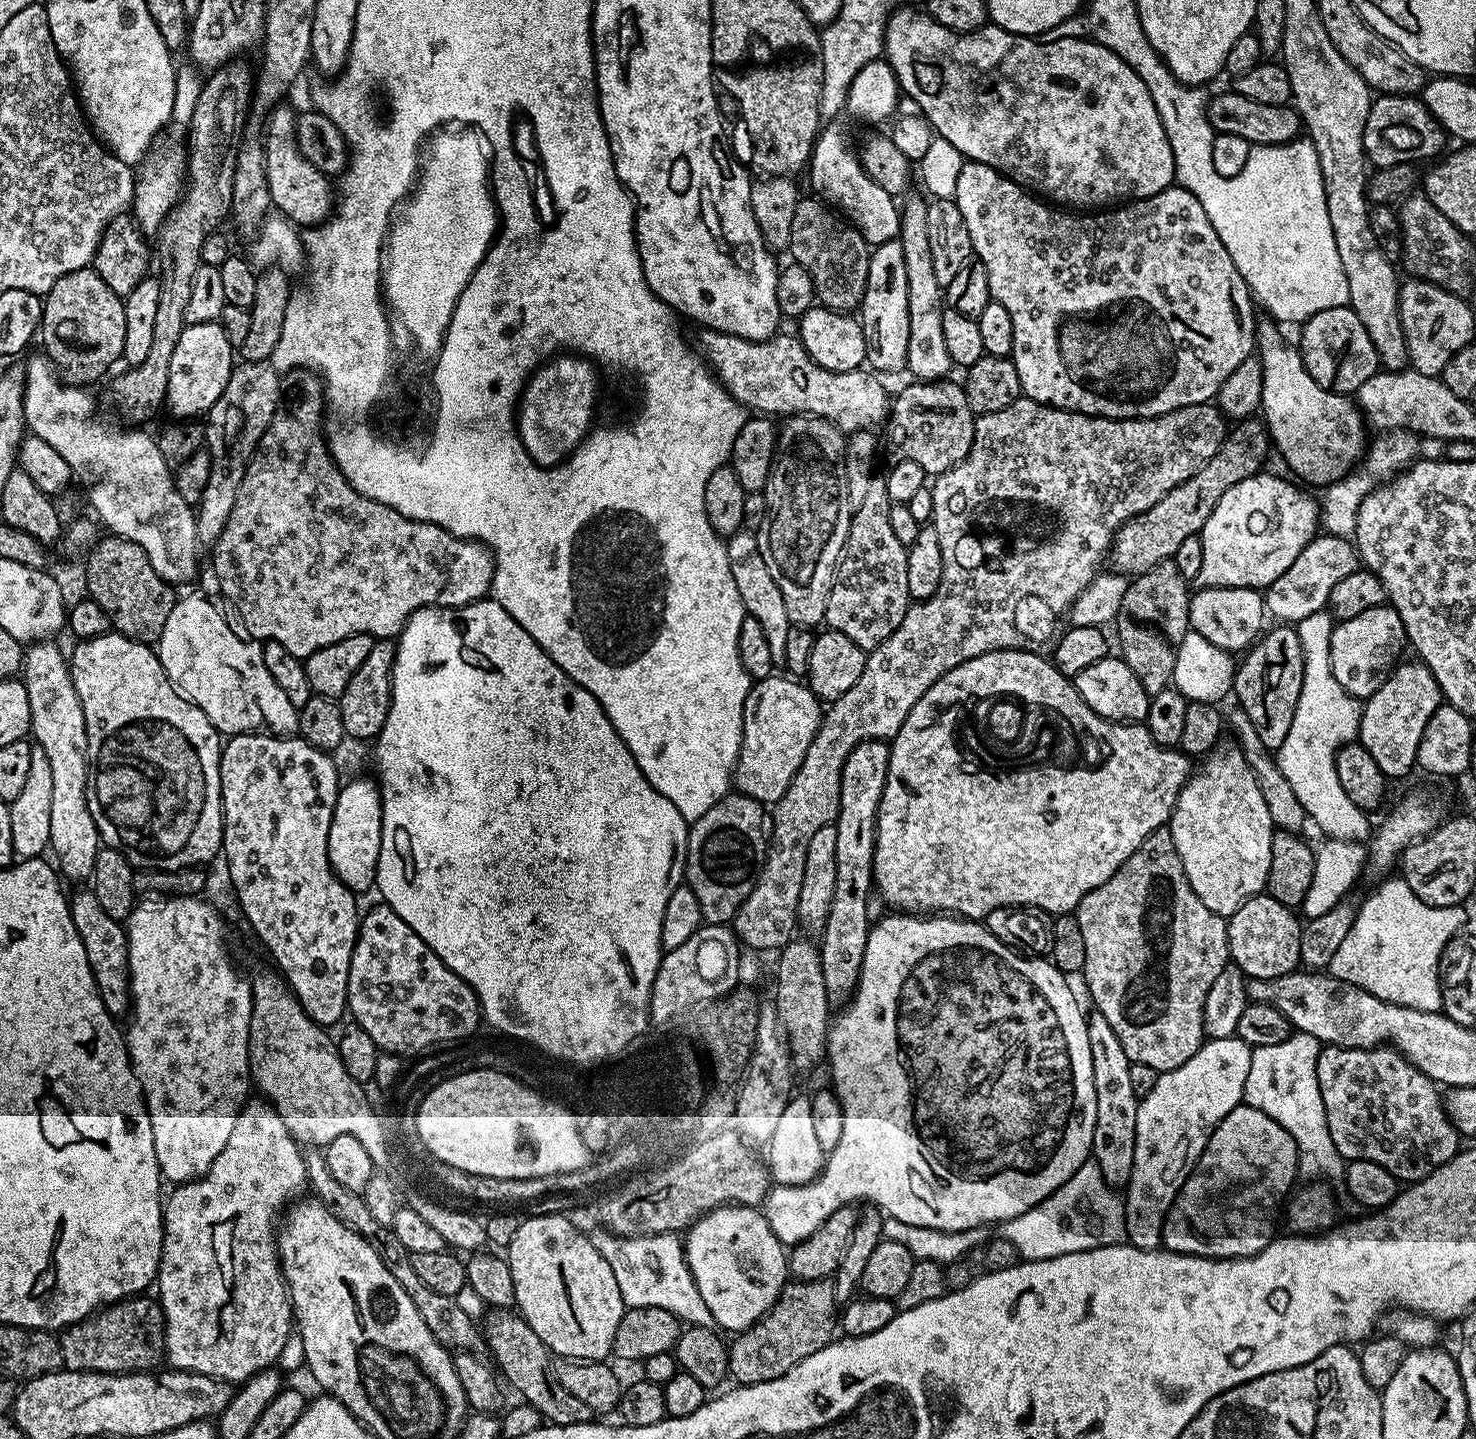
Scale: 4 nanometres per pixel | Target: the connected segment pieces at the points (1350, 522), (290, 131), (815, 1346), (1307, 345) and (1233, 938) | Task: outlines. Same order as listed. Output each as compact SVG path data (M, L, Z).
M1393 428L1391 430L1384 430L1379 433L1380 436L1376 441L1374 439L1367 445L1366 455L1360 460L1356 466L1347 476L1325 487L1322 494L1324 494L1324 504L1322 503L1322 528L1327 535L1343 536L1345 538L1352 538L1356 535L1356 523L1358 522L1358 510L1362 506L1362 502L1375 488L1382 484L1387 484L1388 481L1393 480L1399 476L1401 472L1405 472L1411 464L1416 463L1419 457L1419 442L1421 437L1417 433L1409 432L1406 428Z
M284 107L271 109L266 120L268 128L266 124L266 131L262 136L266 158L266 182L270 186L272 208L296 226L322 224L334 211L334 184L302 154L296 141L297 113L294 114Z
M831 1279L785 1283L768 1313L757 1324L752 1324L746 1331L739 1333L733 1339L736 1341L731 1341L728 1350L731 1379L743 1386L782 1378L782 1374L798 1366L798 1362L810 1358L810 1354L818 1354L818 1350L832 1343L837 1328L836 1286Z
M1350 306L1315 312L1309 320L1303 321L1303 328L1304 366L1318 386L1328 388L1332 392L1355 394L1362 382L1366 382L1366 378L1370 378L1381 367L1378 354L1374 350L1374 342L1370 342L1366 326L1362 326L1358 314L1354 314Z
M1267 892L1251 896L1230 916L1227 928L1229 959L1249 979L1276 980L1295 972L1301 965L1303 925L1291 907L1272 898Z

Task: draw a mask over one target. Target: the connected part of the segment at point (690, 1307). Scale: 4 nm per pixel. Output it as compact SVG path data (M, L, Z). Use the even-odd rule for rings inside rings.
M607 1230L599 1231L591 1233L590 1239L598 1254L610 1262L610 1270L614 1270L625 1309L658 1306L658 1310L670 1310L670 1314L693 1328L717 1327L716 1319L710 1314L710 1306L706 1306L702 1294L698 1294L698 1286L684 1256L684 1245L677 1233L616 1236Z

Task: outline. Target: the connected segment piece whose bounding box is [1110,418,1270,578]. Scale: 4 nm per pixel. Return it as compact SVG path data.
M1249 418L1239 421L1233 428L1236 429L1225 435L1218 454L1214 454L1198 474L1174 486L1166 498L1154 502L1150 510L1130 518L1117 530L1110 549L1110 564L1112 560L1111 567L1115 571L1129 578L1141 576L1146 570L1158 566L1158 562L1173 559L1182 541L1200 535L1202 526L1206 526L1206 518L1210 518L1214 506L1218 506L1218 498L1222 498L1230 486L1238 486L1242 478L1257 475L1265 467L1270 437L1264 420Z

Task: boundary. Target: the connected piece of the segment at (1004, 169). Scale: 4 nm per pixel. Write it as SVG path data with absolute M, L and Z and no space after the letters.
M897 7L888 17L883 55L894 70L896 81L900 83L901 93L905 97L909 96L921 108L917 109L931 124L933 133L950 142L950 145L956 147L964 158L982 162L1004 176L1009 176L1016 184L1047 198L1053 205L1067 206L1072 210L1104 210L1109 206L1120 206L1131 200L1145 200L1147 196L1153 196L1173 187L1176 179L1174 154L1170 150L1170 142L1166 138L1162 118L1158 118L1154 98L1150 98L1150 90L1146 90L1146 82L1142 82L1142 78L1138 78L1135 70L1126 62L1122 62L1122 58L1118 58L1118 54L1114 54L1112 48L1079 36L1040 39L1019 36L1007 32L1005 28L995 26L977 28L975 32L955 32L933 20L927 11L915 12L912 8L899 8Z

